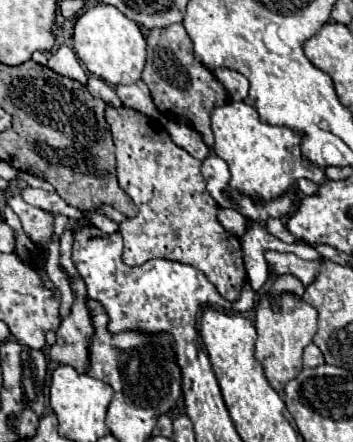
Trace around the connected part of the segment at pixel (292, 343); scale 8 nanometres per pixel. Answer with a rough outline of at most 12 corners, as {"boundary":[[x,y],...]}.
{"boundary":[[288,292],[256,306],[256,360],[280,396],[318,312]]}

